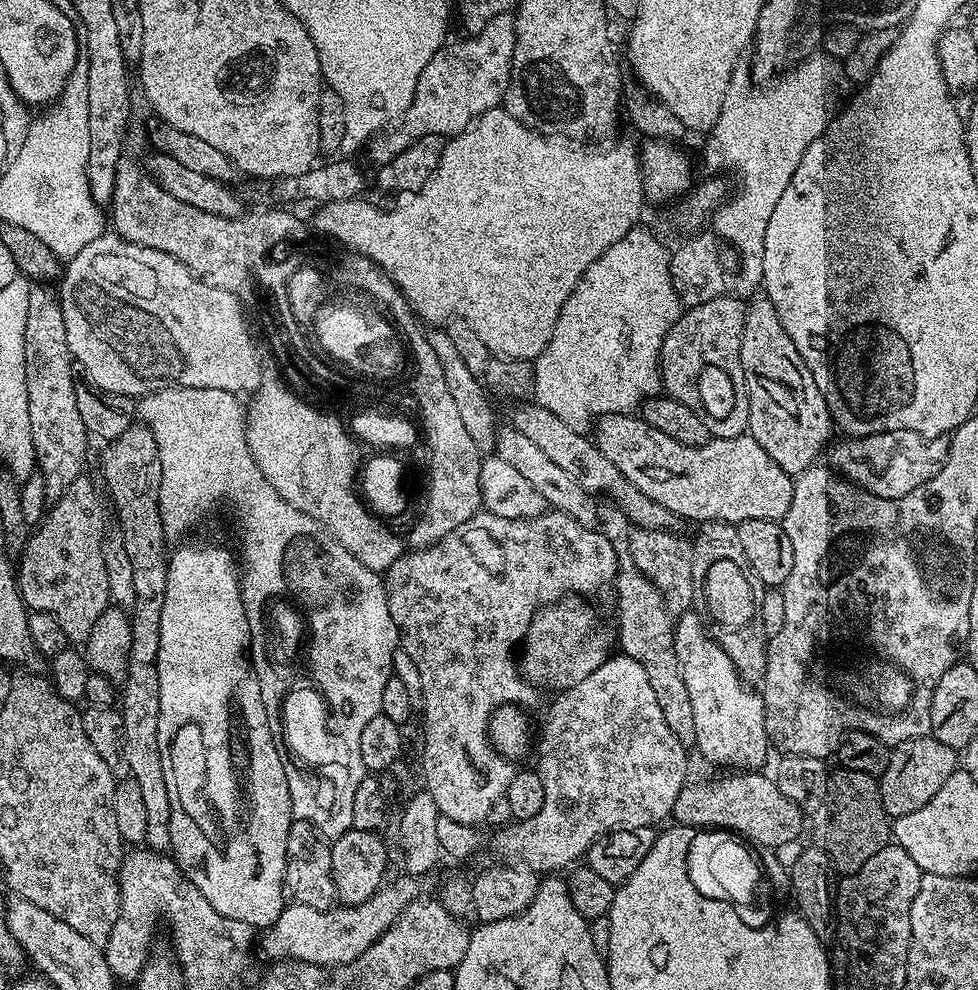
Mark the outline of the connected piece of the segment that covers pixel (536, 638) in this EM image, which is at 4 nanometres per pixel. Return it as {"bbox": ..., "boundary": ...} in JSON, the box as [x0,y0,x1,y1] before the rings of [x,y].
{"bbox":[518,598,614,690],"boundary":[[[561,598],[556,603],[541,608],[532,617],[528,633],[522,641],[522,651],[518,656],[518,667],[520,675],[537,689],[556,688],[555,690],[563,690],[570,686],[578,686],[578,682],[582,682],[582,678],[590,678],[590,674],[594,674],[594,670],[598,670],[598,666],[602,666],[602,662],[608,660],[610,655],[608,647],[611,644],[613,647],[614,644],[613,633],[611,636],[606,629],[599,628],[596,625],[596,616],[592,613],[591,606],[583,604],[580,600],[583,599]]]}

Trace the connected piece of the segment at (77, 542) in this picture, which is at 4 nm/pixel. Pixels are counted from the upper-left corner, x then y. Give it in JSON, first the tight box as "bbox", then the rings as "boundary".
{"bbox":[16,474,112,642],"boundary":[[[85,474],[70,482],[62,498],[58,498],[47,509],[44,519],[29,535],[23,552],[19,553],[16,572],[16,585],[20,587],[20,597],[24,600],[25,609],[45,612],[58,618],[58,626],[62,626],[62,630],[72,642],[87,641],[89,634],[94,630],[94,622],[98,622],[98,618],[110,607],[112,600],[110,582],[106,582],[106,558],[102,558],[104,537],[109,527],[108,516],[104,513],[106,500],[103,495],[100,497],[96,493],[90,476]]]}

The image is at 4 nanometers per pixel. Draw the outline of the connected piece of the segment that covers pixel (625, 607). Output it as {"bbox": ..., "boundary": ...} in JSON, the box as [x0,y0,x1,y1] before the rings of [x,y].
{"bbox":[596,502,696,750],"boundary":[[[600,502],[596,505],[596,524],[616,551],[614,589],[616,588],[616,608],[620,611],[619,651],[634,658],[634,662],[638,662],[638,666],[646,670],[646,679],[658,698],[658,706],[662,706],[662,718],[666,726],[670,726],[674,738],[678,738],[685,750],[691,749],[696,743],[694,713],[690,706],[690,694],[686,691],[686,682],[682,682],[678,654],[674,654],[674,618],[666,610],[662,594],[654,586],[654,582],[650,582],[638,570],[638,566],[634,566],[634,558],[630,558],[630,525],[626,514],[622,514],[617,504]]]}

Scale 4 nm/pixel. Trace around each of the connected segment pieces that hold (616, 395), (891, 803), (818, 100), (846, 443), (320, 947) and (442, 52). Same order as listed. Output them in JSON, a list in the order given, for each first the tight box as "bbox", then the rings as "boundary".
[{"bbox":[534,226,681,426],"boundary":[[[643,226],[631,228],[584,271],[570,298],[566,298],[546,350],[534,361],[535,403],[573,426],[584,426],[580,424],[587,420],[592,422],[601,416],[619,416],[639,409],[651,396],[661,395],[662,342],[681,311],[680,294],[672,282],[669,249],[664,249],[659,238]]]},{"bbox":[878,734,957,818],"boundary":[[[930,734],[895,745],[890,751],[890,762],[886,762],[886,770],[878,777],[884,813],[889,818],[895,818],[926,806],[926,802],[938,794],[938,789],[945,784],[946,778],[950,778],[950,774],[957,770],[957,749],[945,746]]]},{"bbox":[705,54,844,285],"boundary":[[[816,54],[805,55],[799,64],[789,67],[767,86],[754,86],[749,65],[737,63],[716,124],[707,133],[705,162],[712,168],[729,172],[736,183],[736,193],[733,196],[731,193],[712,213],[710,228],[725,245],[736,247],[740,255],[740,276],[748,284],[763,285],[762,250],[770,214],[774,214],[782,190],[790,186],[790,178],[794,178],[806,146],[823,134],[842,104],[840,87],[844,84],[844,72],[839,68],[841,65],[827,54],[812,55]]]},{"bbox":[831,430,948,498],"boundary":[[[914,430],[879,432],[873,436],[844,438],[841,444],[833,443],[831,467],[839,475],[855,482],[864,491],[878,498],[902,498],[922,482],[934,478],[948,457],[947,435],[923,436]]]},{"bbox":[263,878,417,968],"boundary":[[[403,878],[397,884],[385,883],[369,900],[361,904],[351,906],[333,906],[331,908],[315,908],[314,906],[302,906],[292,902],[284,907],[282,914],[263,933],[264,952],[268,956],[289,956],[287,959],[292,962],[315,962],[321,968],[335,968],[341,964],[353,964],[355,960],[374,942],[386,934],[386,930],[402,914],[402,910],[411,900],[417,899],[417,881],[412,878]]]},{"bbox":[366,12,515,164],"boundary":[[[512,12],[498,14],[498,18],[490,18],[480,32],[464,39],[468,40],[460,40],[457,44],[445,42],[434,58],[426,62],[414,98],[395,125],[396,132],[381,130],[368,142],[366,152],[372,155],[374,163],[391,164],[394,157],[423,136],[454,137],[467,130],[482,114],[503,105],[514,58],[515,15]]]}]

